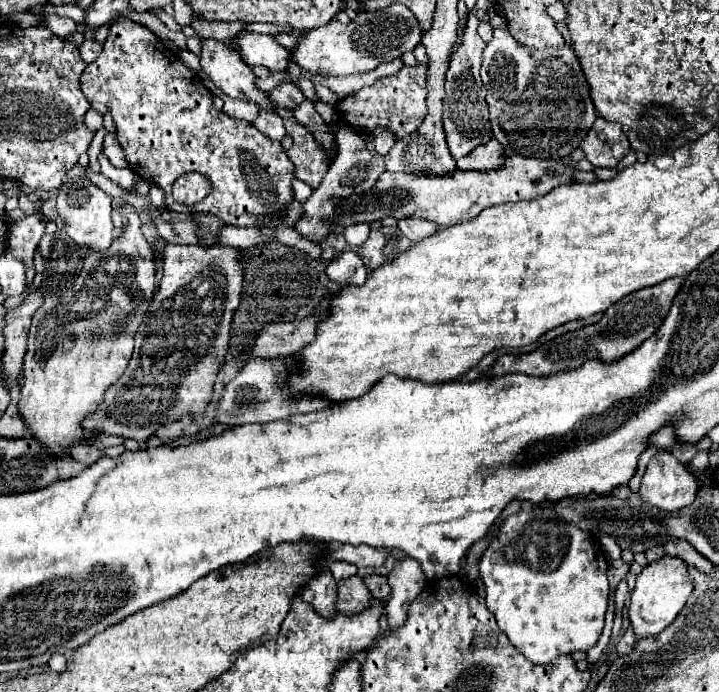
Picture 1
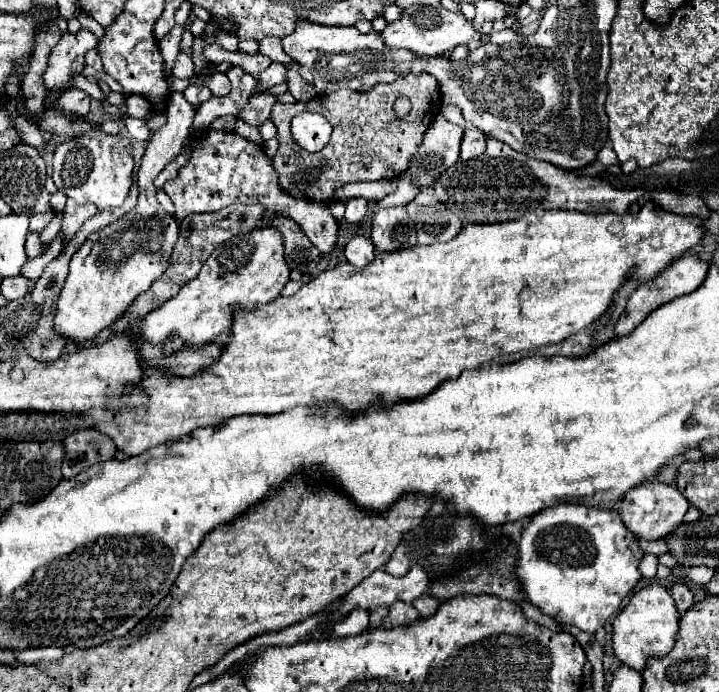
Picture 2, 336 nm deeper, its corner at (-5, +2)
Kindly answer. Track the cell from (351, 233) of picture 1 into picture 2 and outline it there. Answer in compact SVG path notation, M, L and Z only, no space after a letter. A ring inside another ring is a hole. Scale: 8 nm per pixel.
M348 198L344 220L348 224L358 224L366 216L366 212L368 212L368 200L366 198Z

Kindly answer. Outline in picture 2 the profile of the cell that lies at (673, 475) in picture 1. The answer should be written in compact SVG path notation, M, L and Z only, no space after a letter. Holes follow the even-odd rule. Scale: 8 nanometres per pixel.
M652 480L652 482L646 482L626 492L624 502L620 506L620 516L632 534L646 538L646 540L662 540L684 520L688 506L690 504L678 490L678 486L670 486L670 484Z

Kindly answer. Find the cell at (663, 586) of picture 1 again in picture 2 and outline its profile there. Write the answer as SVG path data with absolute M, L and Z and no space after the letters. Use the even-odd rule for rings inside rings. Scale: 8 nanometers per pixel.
M652 582L632 594L626 608L612 622L612 646L622 664L642 672L646 658L664 656L674 648L676 634L680 630L680 612L670 590L658 582Z

